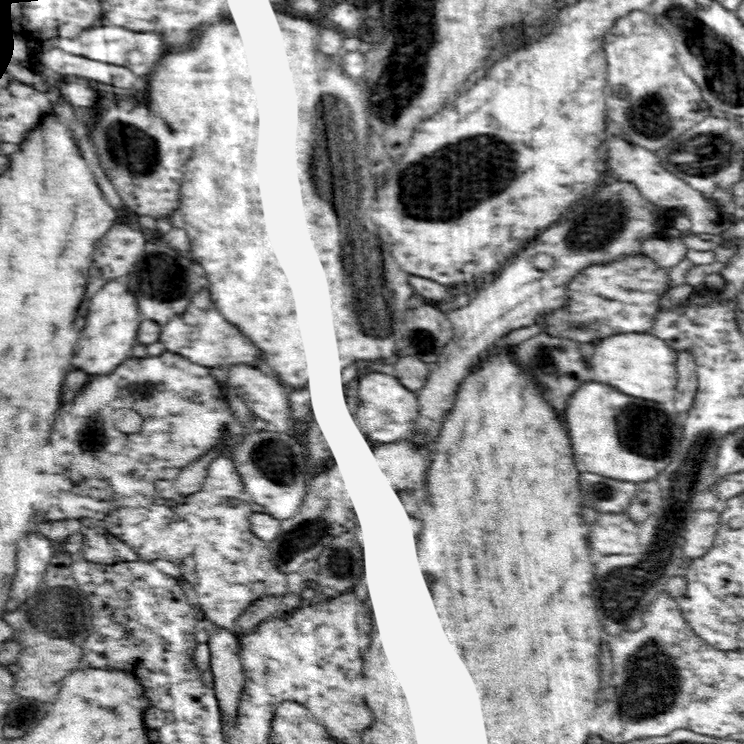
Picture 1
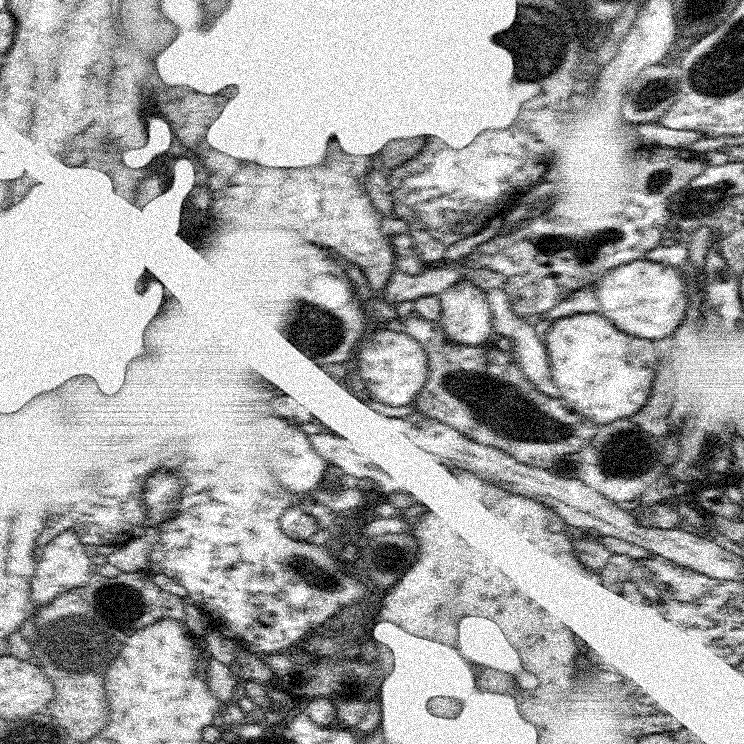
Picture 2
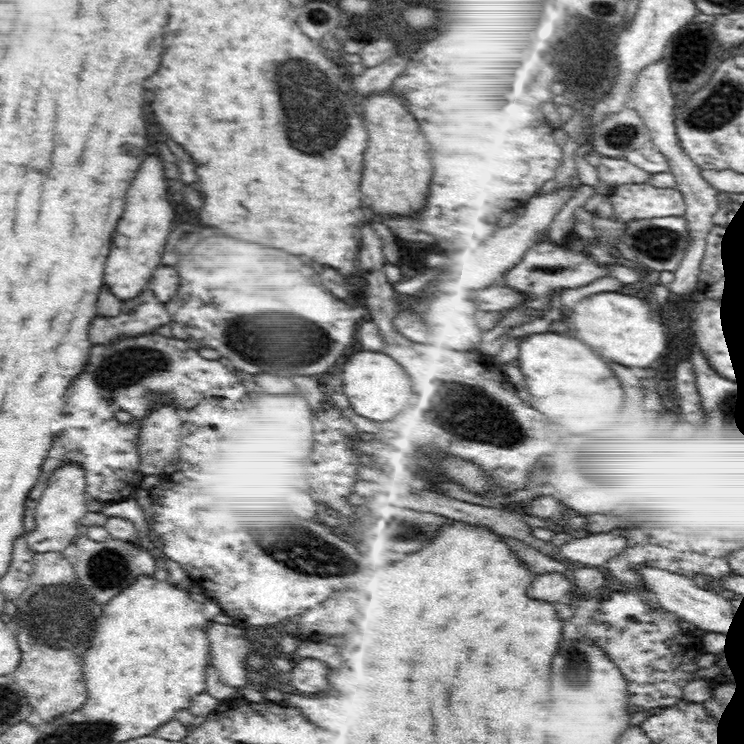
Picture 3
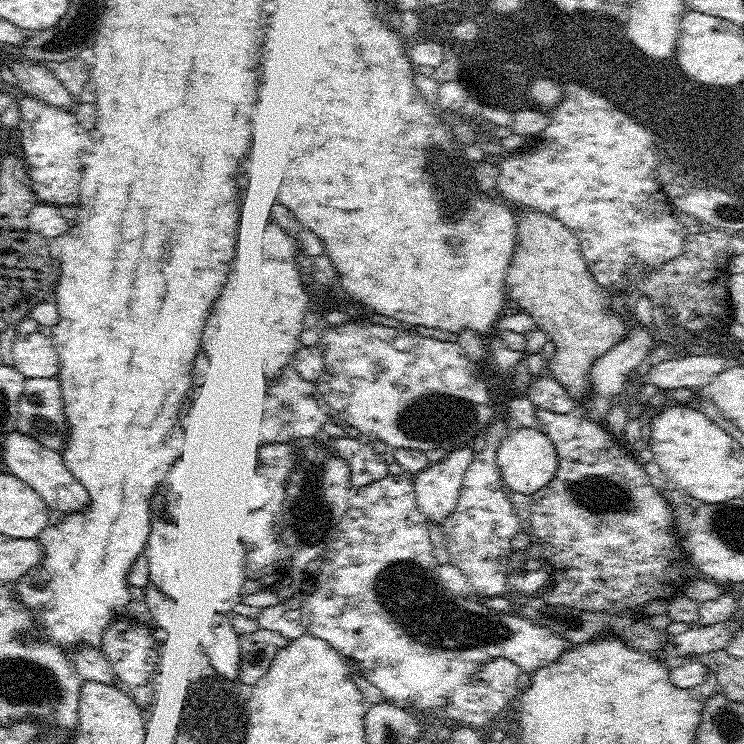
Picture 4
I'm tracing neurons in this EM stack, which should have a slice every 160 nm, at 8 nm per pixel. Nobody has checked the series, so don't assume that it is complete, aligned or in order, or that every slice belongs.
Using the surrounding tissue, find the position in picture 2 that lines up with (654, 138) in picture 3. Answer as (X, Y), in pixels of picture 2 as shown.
(678, 100)

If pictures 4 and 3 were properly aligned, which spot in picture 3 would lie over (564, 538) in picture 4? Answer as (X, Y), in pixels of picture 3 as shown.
(431, 453)

